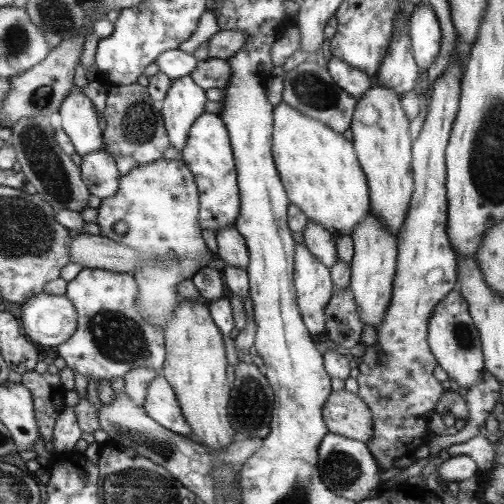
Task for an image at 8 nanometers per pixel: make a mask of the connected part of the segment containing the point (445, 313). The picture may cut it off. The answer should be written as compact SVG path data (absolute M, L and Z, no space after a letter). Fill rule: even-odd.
M458 288L436 306L435 314L431 316L429 341L431 352L447 372L448 378L466 390L476 386L476 381L486 370L486 358L483 356L479 329L470 313L470 305Z

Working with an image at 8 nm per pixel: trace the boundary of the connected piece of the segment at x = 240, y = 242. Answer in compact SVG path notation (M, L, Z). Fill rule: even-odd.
M225 227L216 233L218 253L216 258L221 264L230 264L235 268L242 268L247 272L251 253L248 251L247 242L235 227Z

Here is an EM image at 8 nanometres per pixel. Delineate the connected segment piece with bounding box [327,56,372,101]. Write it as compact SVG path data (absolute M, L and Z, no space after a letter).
M334 56L328 61L327 69L340 85L340 88L346 90L347 93L351 93L357 101L372 86L372 78L366 72L362 72L362 70L358 70L358 68L338 60L338 58L334 58Z

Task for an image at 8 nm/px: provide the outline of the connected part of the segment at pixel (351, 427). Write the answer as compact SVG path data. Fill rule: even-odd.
M332 391L324 404L323 417L332 434L368 442L375 434L374 414L357 393Z

